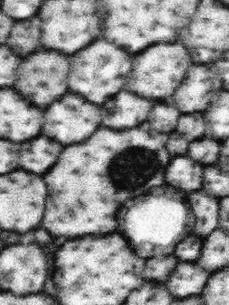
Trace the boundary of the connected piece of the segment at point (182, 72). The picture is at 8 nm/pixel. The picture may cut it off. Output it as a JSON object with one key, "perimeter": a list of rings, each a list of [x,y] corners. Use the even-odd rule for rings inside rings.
{"perimeter":[[[165,43],[165,45],[147,47],[143,53],[135,55],[133,59],[133,71],[129,75],[127,89],[145,99],[165,99],[175,93],[175,89],[181,85],[181,79],[187,77],[189,67],[191,67],[191,57],[183,47],[183,43]]]}

